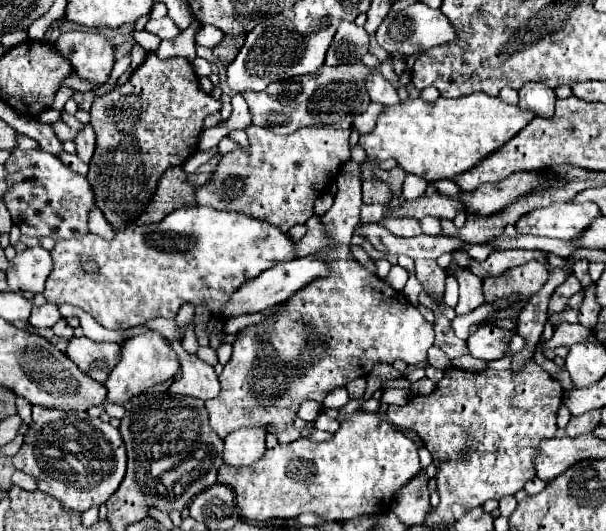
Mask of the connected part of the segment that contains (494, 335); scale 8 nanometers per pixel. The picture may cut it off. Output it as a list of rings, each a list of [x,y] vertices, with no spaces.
[[[491,324],[479,326],[479,330],[467,338],[469,354],[473,358],[499,360],[507,352],[507,348],[509,348],[511,334],[513,332],[497,328],[497,326],[491,326]]]

